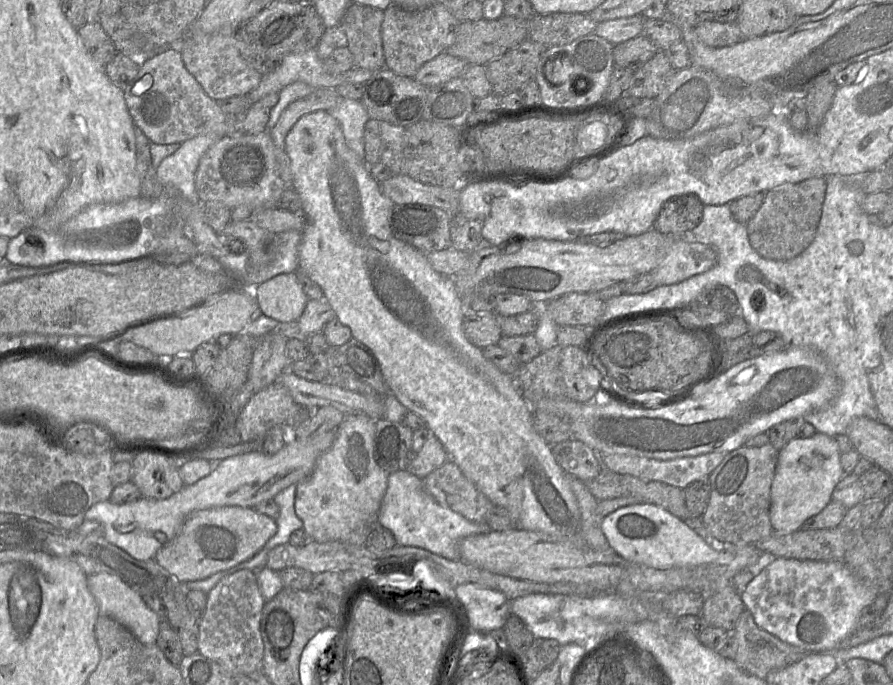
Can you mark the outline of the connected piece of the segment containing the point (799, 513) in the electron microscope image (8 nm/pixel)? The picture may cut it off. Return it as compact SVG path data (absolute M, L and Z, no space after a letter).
M820 432L809 438L794 438L779 450L770 489L769 517L774 534L786 535L801 529L808 518L830 503L834 488L845 475L840 456L835 439Z

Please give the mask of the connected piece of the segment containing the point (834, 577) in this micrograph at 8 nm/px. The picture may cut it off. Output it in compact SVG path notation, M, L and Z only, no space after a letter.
M776 558L771 561L767 566L760 570L757 575L754 576L754 578L747 584L745 589L740 594L740 598L745 605L745 609L751 613L759 628L774 635L787 644L815 653L833 653L838 650L838 644L857 629L857 619L861 611L865 607L871 606L876 597L877 594L860 583L842 560L801 561L786 558Z

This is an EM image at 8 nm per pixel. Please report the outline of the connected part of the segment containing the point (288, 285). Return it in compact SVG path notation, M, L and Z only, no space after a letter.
M296 273L280 274L253 290L258 309L280 323L295 323L308 302Z

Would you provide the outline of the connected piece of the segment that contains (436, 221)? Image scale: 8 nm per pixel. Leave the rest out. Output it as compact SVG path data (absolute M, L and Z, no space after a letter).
M420 204L395 205L390 215L393 235L424 254L452 246L452 216L431 206Z

